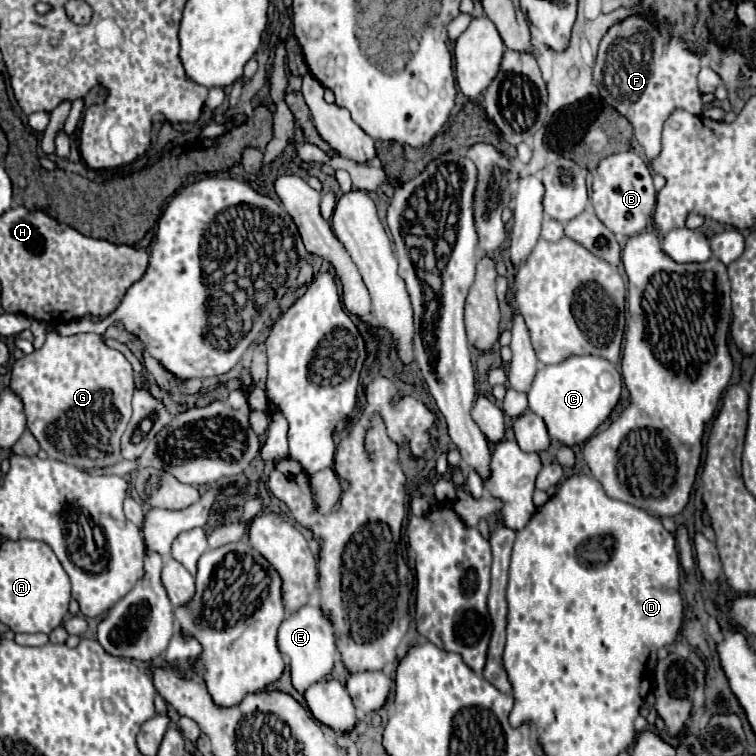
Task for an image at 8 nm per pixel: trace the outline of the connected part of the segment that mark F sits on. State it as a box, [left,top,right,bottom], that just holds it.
[596,16,702,160]

